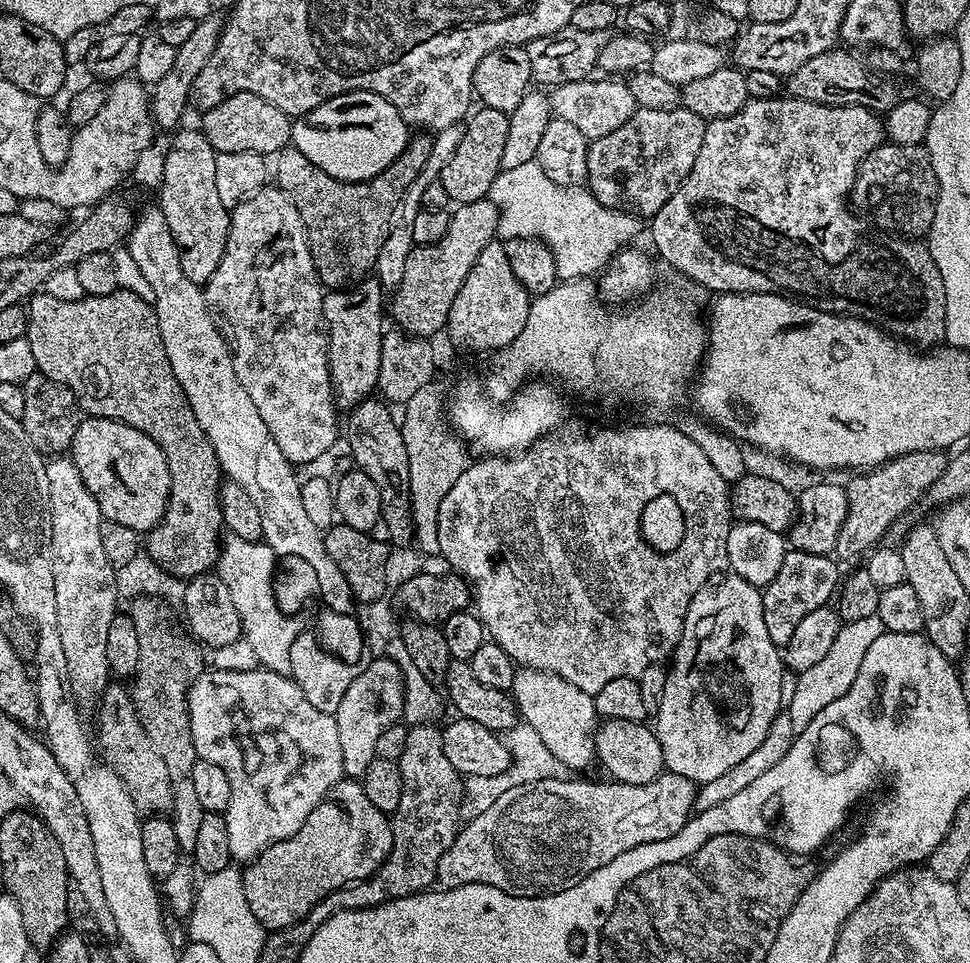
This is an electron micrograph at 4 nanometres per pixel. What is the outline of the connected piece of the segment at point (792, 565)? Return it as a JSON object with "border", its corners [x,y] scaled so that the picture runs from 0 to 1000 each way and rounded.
{"border":[[[809,572],[802,596],[798,596],[796,603],[786,611],[786,642],[790,642],[794,667],[798,667],[801,673],[806,675],[814,667],[819,653],[826,648],[827,642],[831,642],[831,638],[851,630],[857,624],[854,622],[863,618],[868,597],[861,585],[863,583],[858,577]]]}

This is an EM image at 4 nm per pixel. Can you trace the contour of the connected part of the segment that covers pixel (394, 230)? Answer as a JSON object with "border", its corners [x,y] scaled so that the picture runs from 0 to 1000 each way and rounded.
{"border":[[[469,129],[460,131],[460,135],[445,141],[445,155],[443,164],[439,164],[439,172],[435,172],[431,185],[427,185],[427,189],[423,189],[423,197],[419,197],[414,210],[410,210],[410,214],[406,214],[406,222],[402,226],[402,239],[398,239],[398,251],[394,251],[394,260],[390,260],[386,279],[387,290],[391,291],[392,298],[396,300],[397,304],[407,303],[410,293],[414,293],[414,280],[419,280],[419,268],[423,268],[425,259],[430,256],[427,251],[427,226],[431,226],[431,222],[435,218],[435,201],[439,198],[439,193],[443,193],[443,189],[453,187],[456,172],[460,172],[460,168],[464,168],[464,164],[468,164],[468,156],[472,156],[472,147],[477,138],[477,132]]]}

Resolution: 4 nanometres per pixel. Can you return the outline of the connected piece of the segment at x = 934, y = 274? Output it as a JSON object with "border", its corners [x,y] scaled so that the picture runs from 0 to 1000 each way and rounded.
{"border":[[[773,102],[765,110],[765,114],[761,114],[761,118],[753,118],[753,123],[740,123],[727,128],[724,156],[720,156],[720,164],[715,164],[715,177],[711,177],[703,193],[695,197],[695,206],[691,206],[691,210],[687,210],[687,214],[682,214],[682,218],[678,218],[678,222],[671,225],[672,253],[677,262],[675,265],[680,265],[695,281],[702,282],[707,290],[731,299],[734,305],[793,303],[803,307],[814,307],[826,316],[834,316],[836,320],[848,324],[884,328],[886,332],[895,332],[933,355],[939,355],[953,363],[960,362],[968,358],[975,347],[975,297],[971,297],[971,285],[967,285],[967,276],[959,264],[956,252],[944,247],[924,247],[919,250],[921,253],[916,258],[911,258],[910,244],[887,245],[887,233],[878,225],[880,220],[876,215],[876,205],[882,188],[882,178],[887,175],[887,169],[893,164],[893,160],[900,158],[906,150],[912,148],[912,145],[910,124],[898,112],[890,112],[884,108],[844,108],[815,102]]]}

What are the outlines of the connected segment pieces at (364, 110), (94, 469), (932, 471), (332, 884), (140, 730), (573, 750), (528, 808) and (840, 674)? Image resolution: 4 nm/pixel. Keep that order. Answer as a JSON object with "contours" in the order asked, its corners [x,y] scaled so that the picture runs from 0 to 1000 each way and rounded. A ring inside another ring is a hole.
{"contours":[[[[358,96],[332,106],[314,120],[304,121],[299,150],[311,156],[328,177],[336,177],[349,187],[369,189],[394,181],[414,160],[422,144],[422,129],[398,102],[385,96]]],[[[91,432],[90,434],[84,435],[80,447],[76,451],[72,475],[76,484],[80,486],[80,490],[85,494],[85,501],[89,503],[90,509],[92,509],[93,513],[100,519],[106,539],[112,540],[113,542],[122,542],[125,546],[134,546],[134,550],[145,555],[152,555],[157,551],[159,546],[163,546],[163,542],[167,538],[167,534],[171,530],[173,518],[175,517],[175,484],[171,484],[171,471],[167,471],[167,467],[159,458],[155,455],[151,455],[151,451],[146,451],[146,447],[138,447],[138,442],[130,442],[126,438],[114,436],[113,434]]],[[[972,468],[968,469],[939,469],[933,474],[926,474],[923,478],[914,478],[912,482],[906,482],[903,486],[888,489],[878,499],[873,499],[874,529],[872,530],[872,542],[864,555],[861,576],[867,583],[878,582],[881,577],[890,578],[908,564],[907,561],[915,552],[915,547],[939,525],[943,519],[947,520],[954,511],[971,496],[973,485],[977,483],[978,475]]],[[[356,808],[342,817],[340,829],[334,830],[322,842],[320,849],[311,854],[311,858],[304,866],[291,874],[279,876],[269,889],[264,890],[251,902],[254,937],[258,937],[262,953],[266,953],[266,957],[273,966],[306,960],[340,927],[385,910],[396,898],[396,892],[402,887],[403,882],[403,850],[394,841],[390,841],[390,837],[386,837],[381,829],[377,829],[377,820],[370,809]]],[[[119,712],[112,713],[108,720],[106,727],[103,730],[102,740],[101,740],[101,751],[103,750],[103,773],[101,768],[101,777],[105,782],[106,788],[118,799],[122,804],[122,808],[126,808],[126,812],[130,816],[130,820],[138,829],[138,837],[146,845],[173,845],[177,842],[177,813],[175,812],[175,803],[171,800],[171,791],[167,791],[167,783],[163,783],[163,779],[159,777],[159,771],[155,771],[155,766],[151,762],[151,758],[146,754],[146,750],[142,746],[140,740],[140,734],[136,732],[136,724],[134,722],[133,715],[129,714],[119,714]]],[[[533,693],[526,720],[532,728],[535,747],[545,752],[563,771],[563,777],[588,800],[606,798],[615,788],[614,757],[616,742],[611,720],[596,717],[584,704],[554,694]]],[[[688,800],[674,808],[674,812],[665,814],[618,814],[614,810],[590,809],[556,810],[530,816],[505,841],[486,848],[468,870],[464,883],[452,891],[449,918],[455,923],[500,918],[513,920],[513,924],[522,924],[526,930],[566,930],[600,916],[616,899],[633,895],[637,887],[645,887],[654,879],[682,874],[699,866],[718,837],[719,815]]],[[[904,640],[885,642],[885,646],[867,647],[864,663],[860,663],[856,676],[852,678],[835,696],[824,699],[820,703],[821,711],[815,711],[814,722],[810,727],[810,741],[819,750],[821,761],[831,758],[835,754],[835,746],[845,740],[856,729],[864,729],[876,712],[880,712],[880,704],[885,704],[885,692],[889,692],[889,683],[893,683],[893,675],[912,656],[909,646]]]]}

